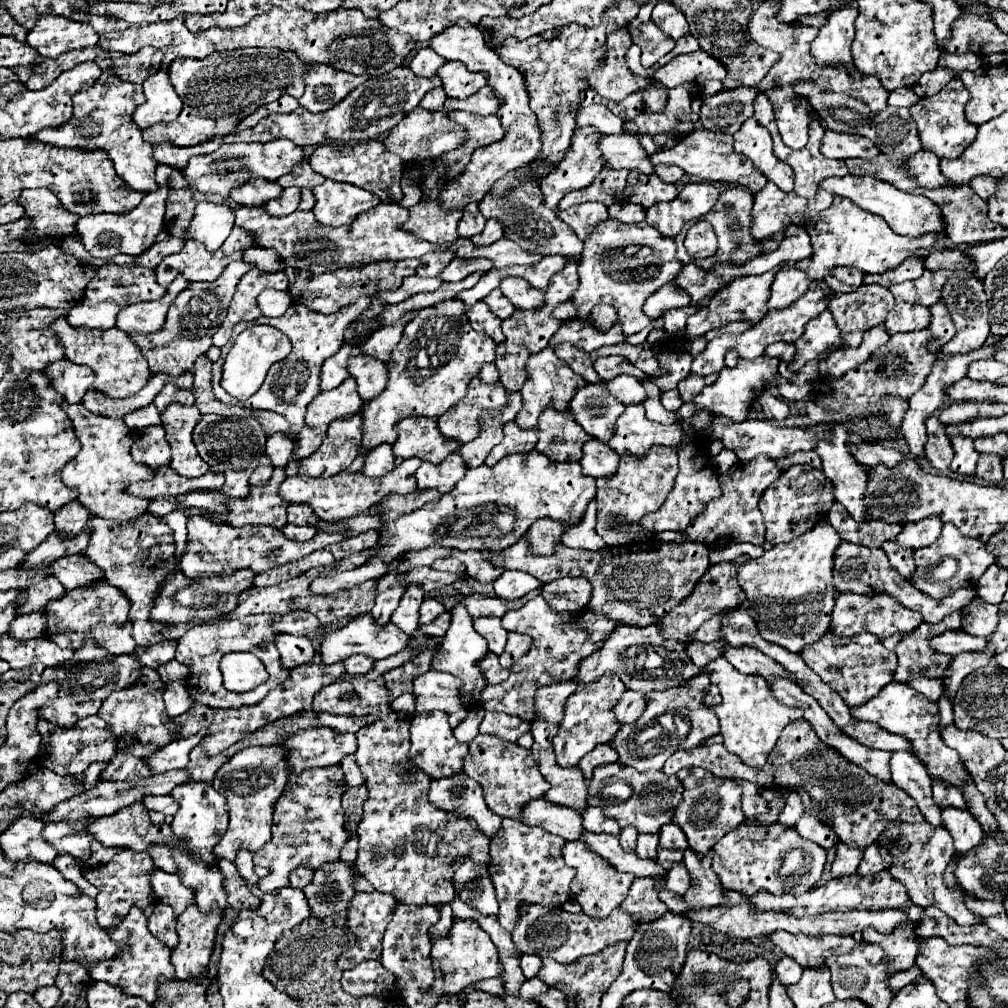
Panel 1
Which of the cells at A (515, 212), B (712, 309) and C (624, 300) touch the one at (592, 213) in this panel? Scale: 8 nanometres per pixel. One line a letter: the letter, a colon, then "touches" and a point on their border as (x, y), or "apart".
A: touches (568, 226)
B: apart
C: touches (594, 227)

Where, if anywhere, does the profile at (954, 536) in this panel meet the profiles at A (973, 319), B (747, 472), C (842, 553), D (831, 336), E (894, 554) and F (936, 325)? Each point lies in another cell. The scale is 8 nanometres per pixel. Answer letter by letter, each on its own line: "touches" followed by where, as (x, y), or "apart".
A: apart
B: apart
C: touches (939, 598)
D: apart
E: touches (915, 565)
F: apart

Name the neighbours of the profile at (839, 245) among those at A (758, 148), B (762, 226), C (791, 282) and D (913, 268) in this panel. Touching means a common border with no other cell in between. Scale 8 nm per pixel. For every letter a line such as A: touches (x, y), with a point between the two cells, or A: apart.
A: apart
B: touches (819, 212)
C: touches (803, 271)
D: touches (898, 265)

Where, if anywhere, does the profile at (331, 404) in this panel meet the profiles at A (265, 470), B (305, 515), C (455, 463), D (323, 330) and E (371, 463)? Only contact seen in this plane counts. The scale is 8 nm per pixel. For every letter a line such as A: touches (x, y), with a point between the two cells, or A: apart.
A: apart
B: apart
C: apart
D: touches (304, 414)
E: apart

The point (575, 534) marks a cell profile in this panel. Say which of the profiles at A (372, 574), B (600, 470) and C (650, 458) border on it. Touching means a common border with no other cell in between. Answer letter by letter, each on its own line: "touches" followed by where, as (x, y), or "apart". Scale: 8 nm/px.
A: touches (584, 513)
B: apart
C: touches (596, 524)

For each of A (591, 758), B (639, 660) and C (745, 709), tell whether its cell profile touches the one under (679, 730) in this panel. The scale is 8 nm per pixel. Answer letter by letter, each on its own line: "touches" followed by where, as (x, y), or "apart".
A: touches (615, 749)
B: touches (673, 686)
C: touches (716, 718)

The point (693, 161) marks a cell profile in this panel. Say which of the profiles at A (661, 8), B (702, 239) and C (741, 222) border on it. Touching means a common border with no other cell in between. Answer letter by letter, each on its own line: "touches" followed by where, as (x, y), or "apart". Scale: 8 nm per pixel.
A: apart
B: apart
C: touches (743, 187)

